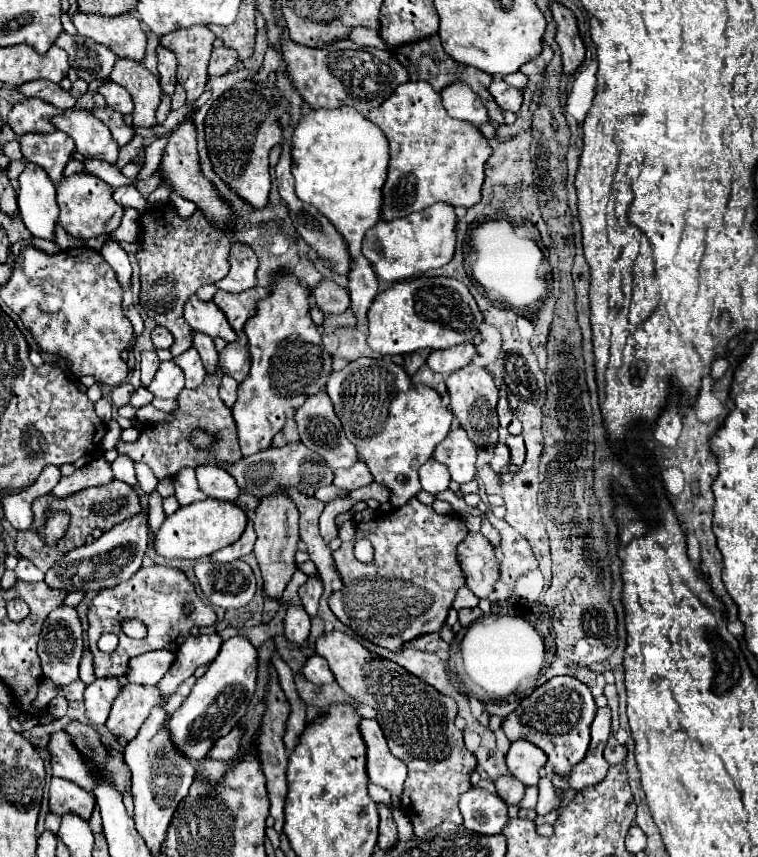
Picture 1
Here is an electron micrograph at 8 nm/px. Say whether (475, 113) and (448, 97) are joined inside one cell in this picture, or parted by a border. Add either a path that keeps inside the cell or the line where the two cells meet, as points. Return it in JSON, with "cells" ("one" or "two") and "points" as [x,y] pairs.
{"cells":"one","points":[[464,104]]}

